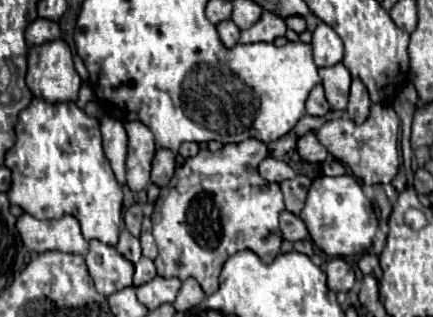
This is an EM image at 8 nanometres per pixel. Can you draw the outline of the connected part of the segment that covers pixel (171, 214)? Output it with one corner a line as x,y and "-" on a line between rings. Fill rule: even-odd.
245,139
237,145
225,145
221,151
211,153
203,149
197,157
189,159
187,165
199,173
203,179
199,185
179,193
175,187
163,187
159,199
155,201
155,211
151,215
153,235
159,247
159,255
155,259
157,273
161,277
179,277
181,281
187,277
195,277
203,287
205,295
213,295
219,289
219,273
227,255
235,251
253,251
263,263
271,263
281,251
281,229
279,229
279,213
285,209
283,193
279,183
269,183
259,175
259,163
269,155
269,149
259,139

